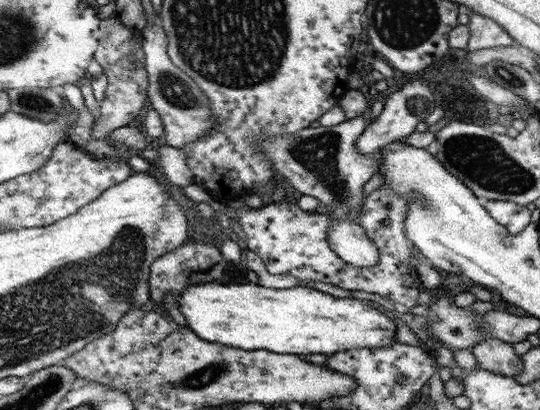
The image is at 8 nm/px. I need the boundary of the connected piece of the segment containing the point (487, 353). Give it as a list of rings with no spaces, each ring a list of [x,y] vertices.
[[[488,336],[471,347],[481,369],[500,375],[514,377],[520,369],[521,356],[513,350],[511,343]]]

